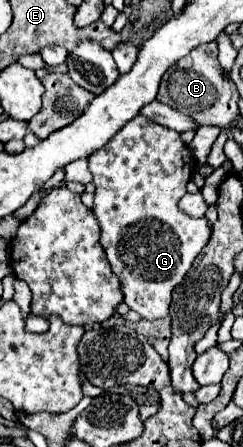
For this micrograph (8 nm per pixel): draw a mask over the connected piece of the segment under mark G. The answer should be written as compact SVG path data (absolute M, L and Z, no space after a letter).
M134 116L88 162L96 186L92 212L100 226L100 246L120 278L124 304L144 320L168 316L172 290L210 238L208 220L192 218L178 206L196 168L192 152L178 132Z

